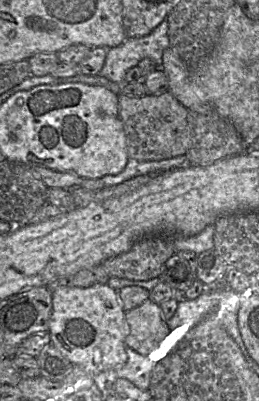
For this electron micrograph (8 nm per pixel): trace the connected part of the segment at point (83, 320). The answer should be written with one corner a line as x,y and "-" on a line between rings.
107,284
87,288
55,288
52,291
52,313
48,328
50,344
73,365
80,366
91,375
115,370
127,361
125,314
118,291

